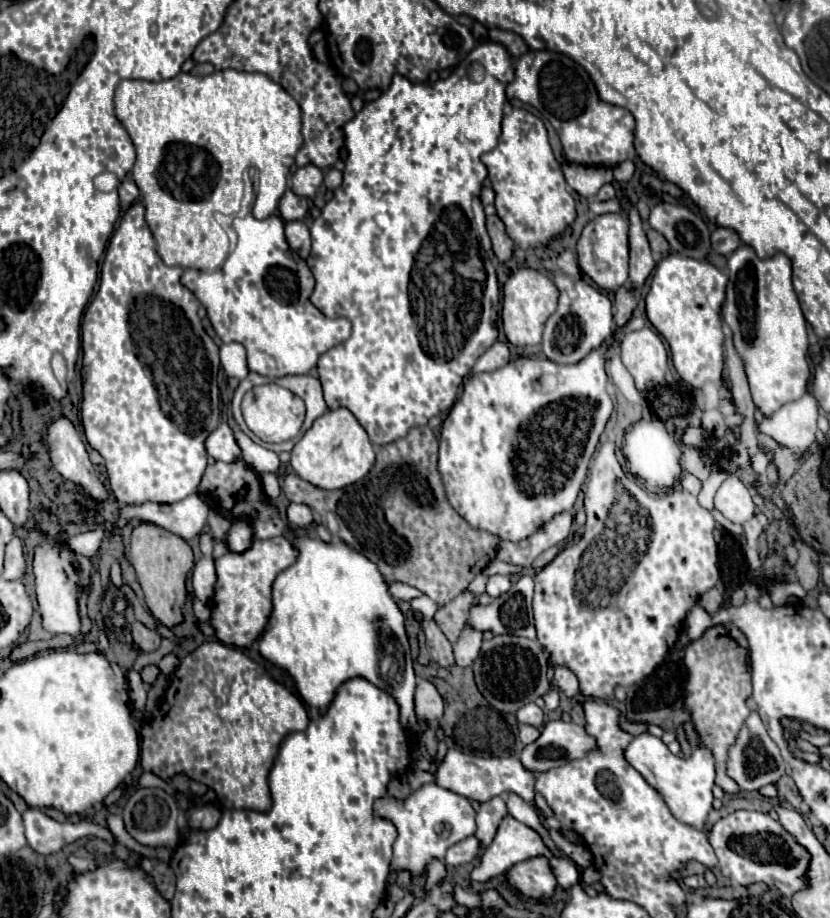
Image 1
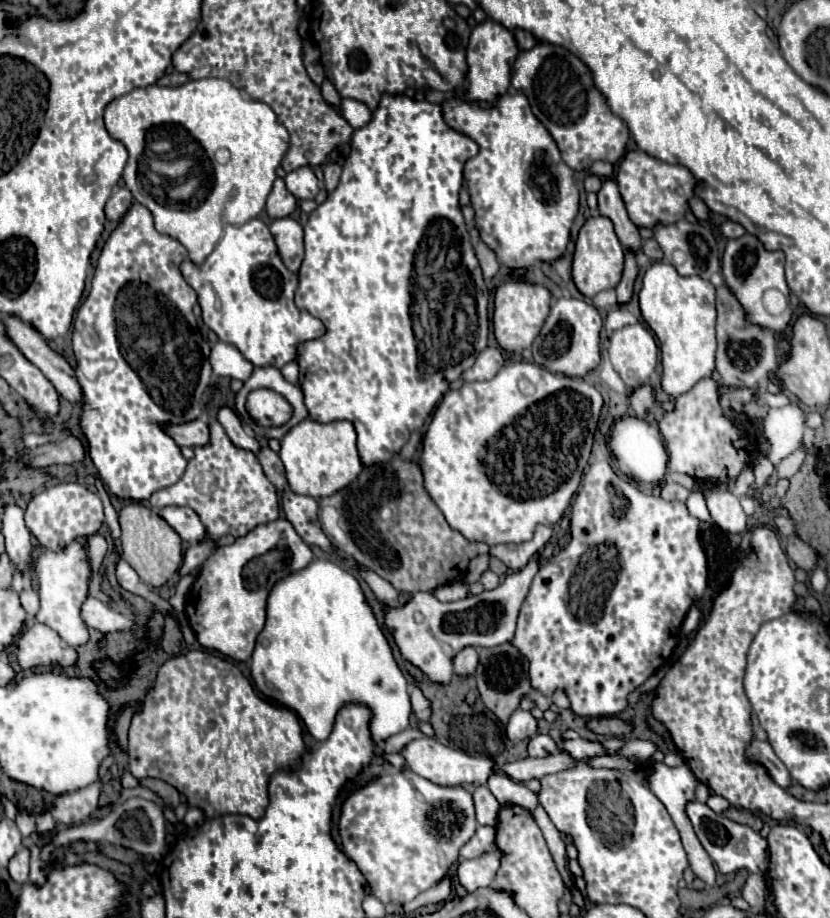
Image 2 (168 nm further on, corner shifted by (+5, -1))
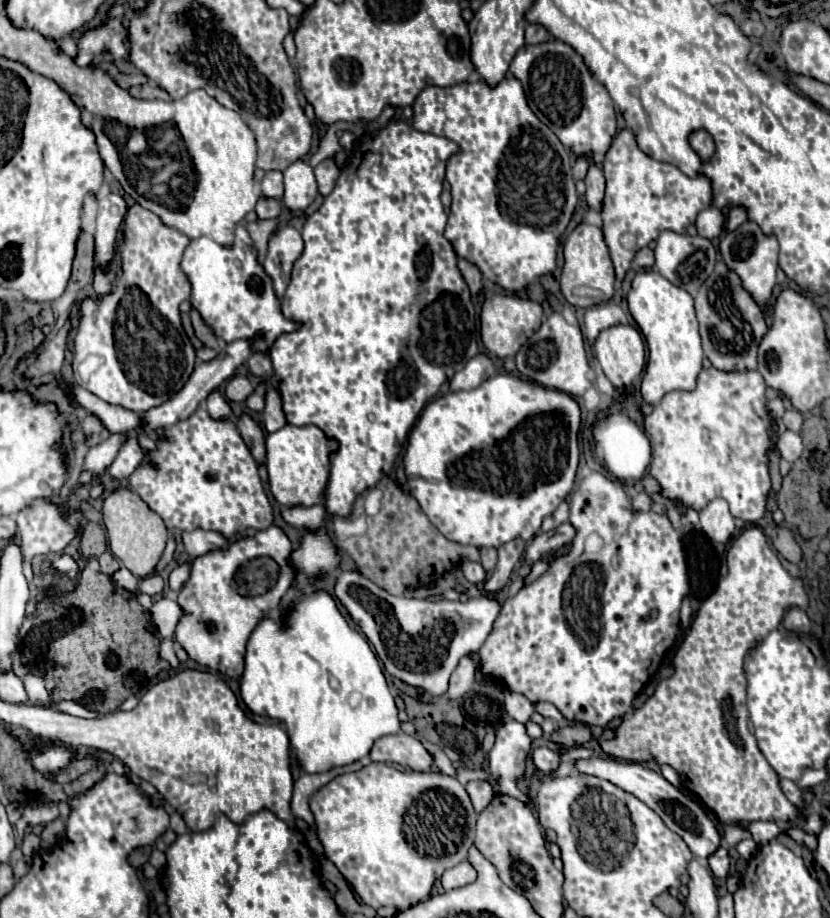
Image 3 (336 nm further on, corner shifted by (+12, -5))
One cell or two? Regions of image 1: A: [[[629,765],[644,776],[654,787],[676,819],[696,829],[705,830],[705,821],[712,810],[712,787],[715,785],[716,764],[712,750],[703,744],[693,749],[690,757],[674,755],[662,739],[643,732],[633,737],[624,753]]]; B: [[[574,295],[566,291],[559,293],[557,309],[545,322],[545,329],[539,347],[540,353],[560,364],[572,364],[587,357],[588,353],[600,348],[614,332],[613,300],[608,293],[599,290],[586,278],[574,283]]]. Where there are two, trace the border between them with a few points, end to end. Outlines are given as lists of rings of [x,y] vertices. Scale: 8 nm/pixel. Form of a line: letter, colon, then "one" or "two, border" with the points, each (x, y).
A: one
B: one

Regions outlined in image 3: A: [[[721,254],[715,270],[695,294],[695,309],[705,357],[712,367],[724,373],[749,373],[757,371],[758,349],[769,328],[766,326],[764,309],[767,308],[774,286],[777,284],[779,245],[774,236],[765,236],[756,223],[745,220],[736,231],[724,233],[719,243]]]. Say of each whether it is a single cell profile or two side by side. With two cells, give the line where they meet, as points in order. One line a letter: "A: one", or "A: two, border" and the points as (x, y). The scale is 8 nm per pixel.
A: two, border (720, 261), (739, 278), (741, 287), (763, 309)

